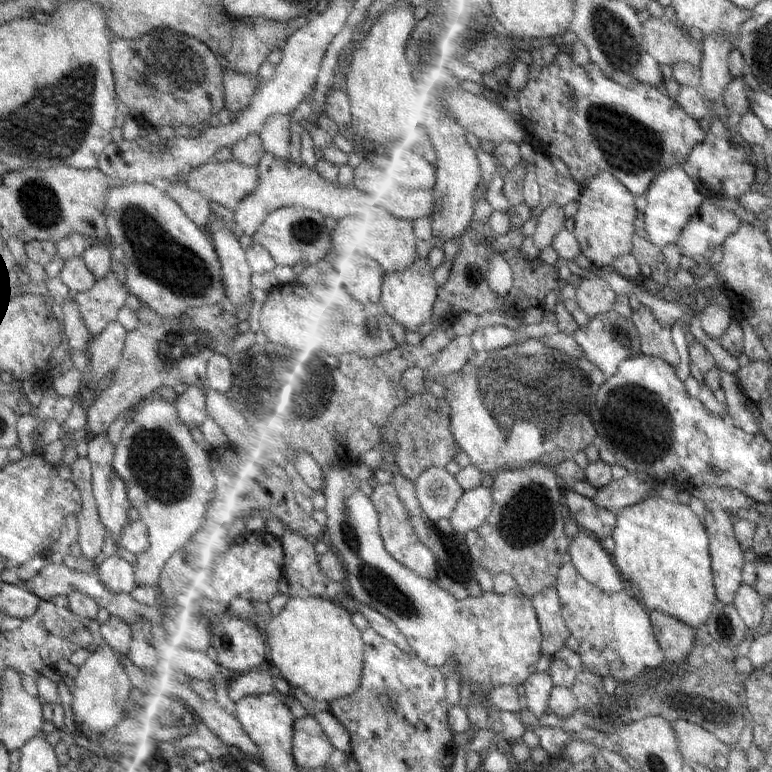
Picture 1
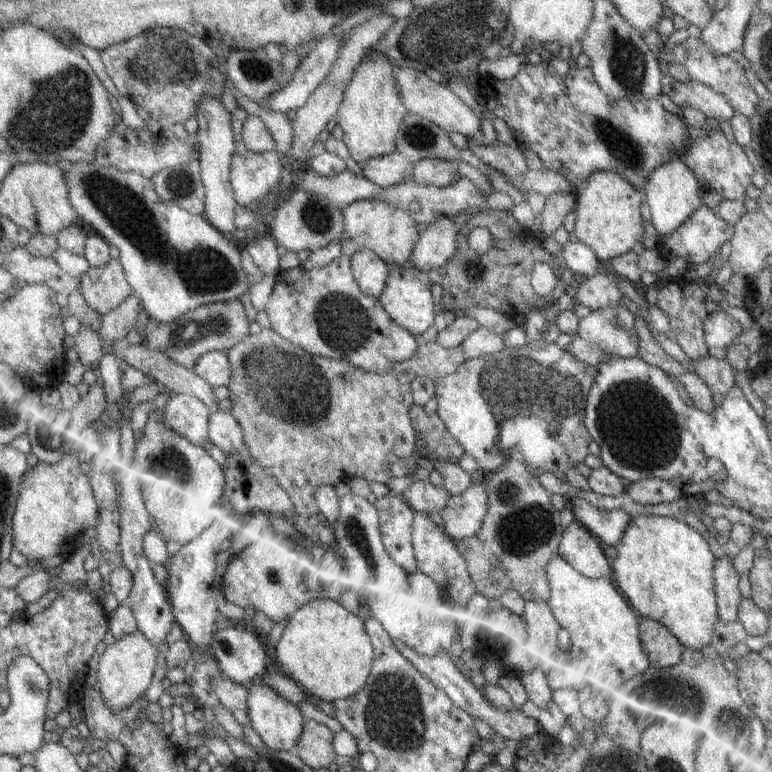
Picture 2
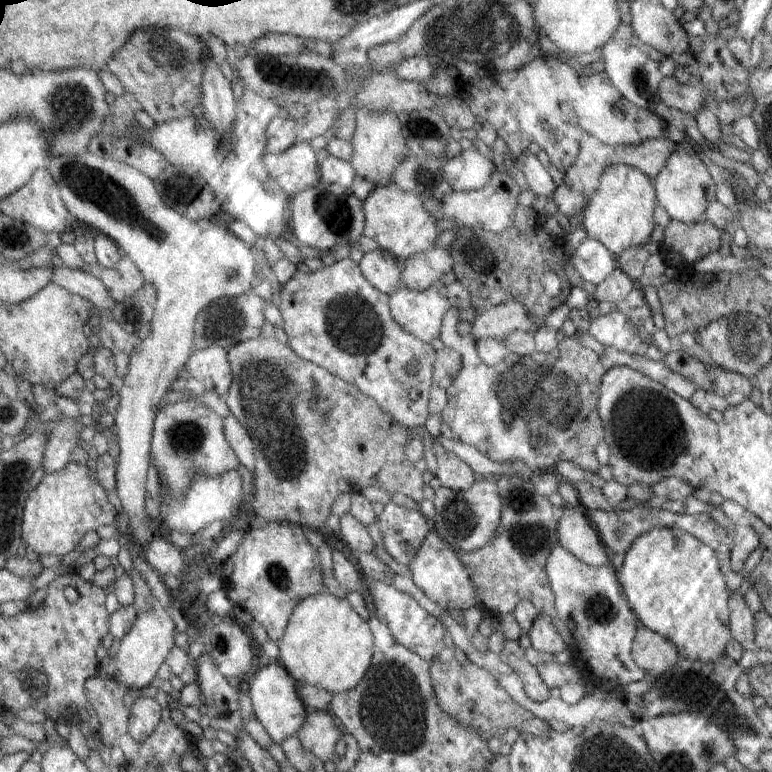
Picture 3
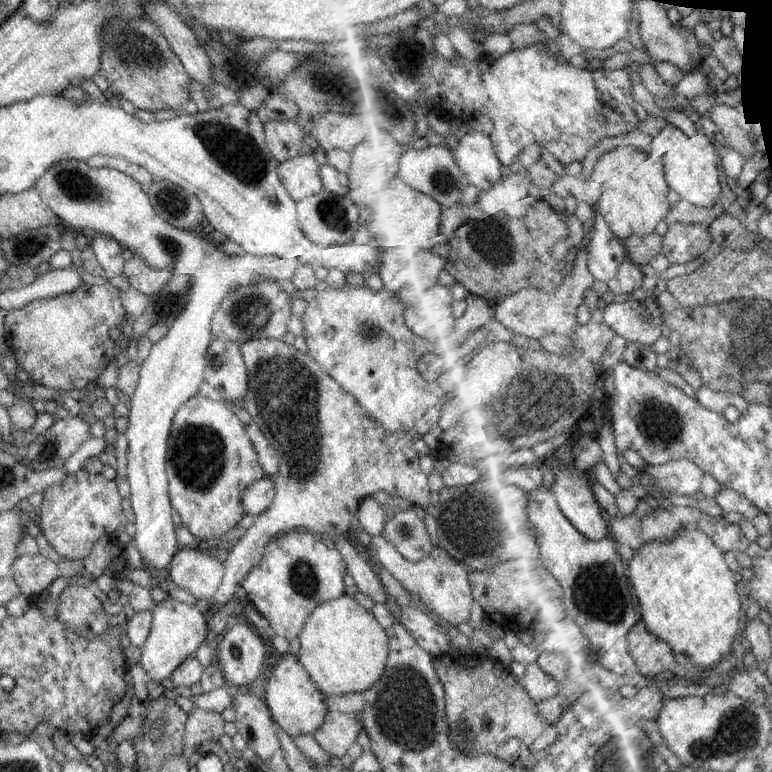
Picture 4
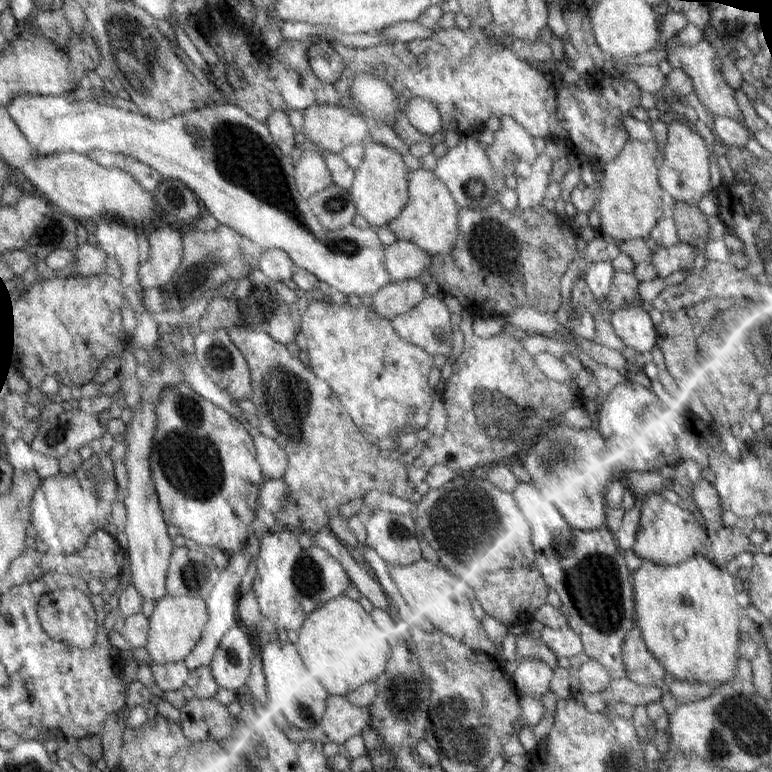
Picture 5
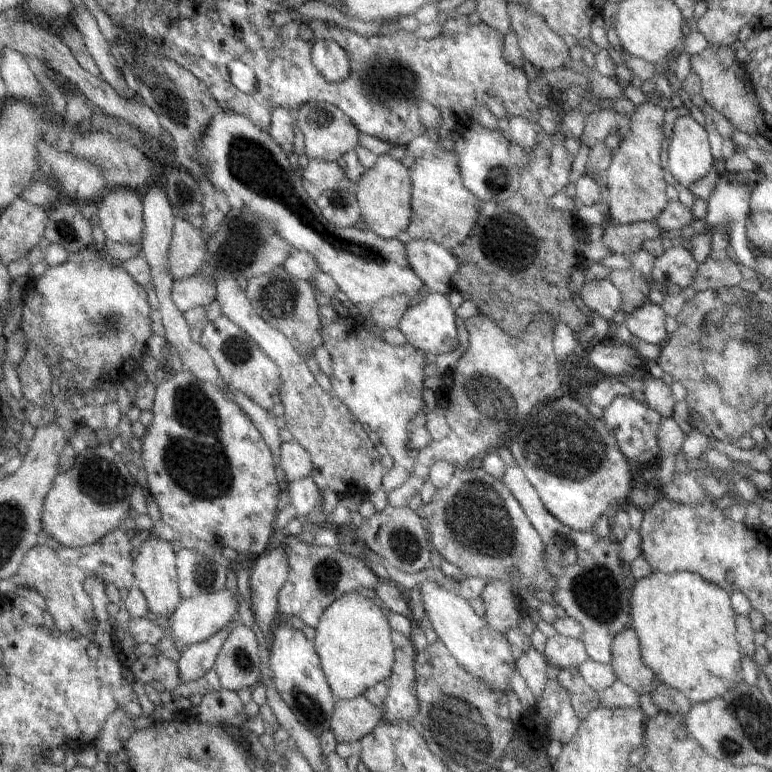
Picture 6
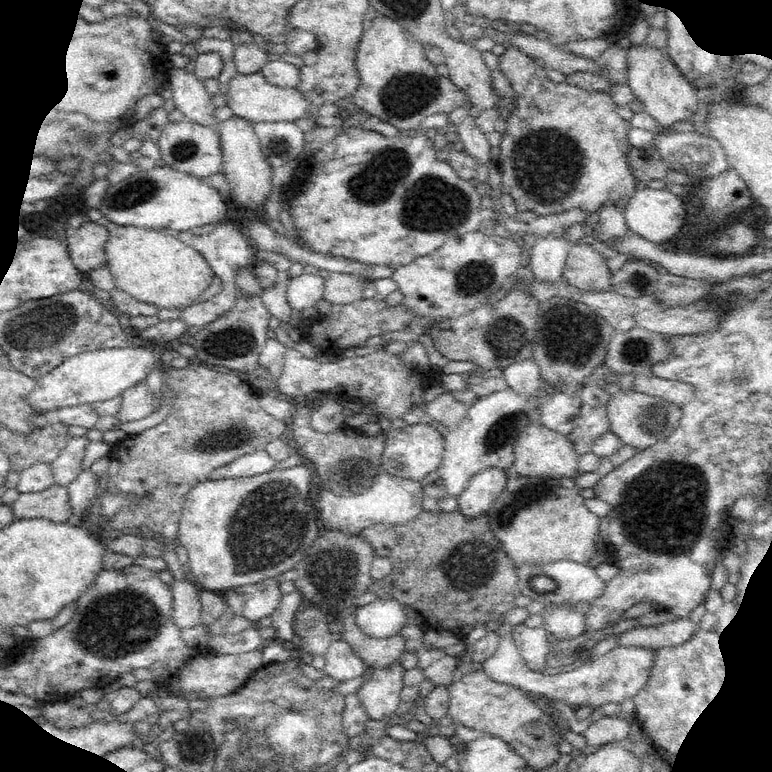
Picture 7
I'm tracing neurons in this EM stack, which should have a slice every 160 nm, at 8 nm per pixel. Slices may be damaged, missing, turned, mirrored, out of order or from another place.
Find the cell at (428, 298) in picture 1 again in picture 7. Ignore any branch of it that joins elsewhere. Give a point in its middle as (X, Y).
(410, 452)

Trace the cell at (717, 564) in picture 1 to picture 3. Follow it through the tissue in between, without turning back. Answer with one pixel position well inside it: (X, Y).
(740, 619)

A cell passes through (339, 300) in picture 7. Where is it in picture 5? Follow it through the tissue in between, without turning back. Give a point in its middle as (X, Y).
(275, 460)

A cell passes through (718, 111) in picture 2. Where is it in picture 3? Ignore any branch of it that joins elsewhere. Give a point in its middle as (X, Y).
(685, 98)

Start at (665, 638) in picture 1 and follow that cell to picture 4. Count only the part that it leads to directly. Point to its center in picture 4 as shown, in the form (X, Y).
(653, 657)

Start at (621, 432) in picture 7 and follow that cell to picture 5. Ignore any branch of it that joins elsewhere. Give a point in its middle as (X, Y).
(331, 128)

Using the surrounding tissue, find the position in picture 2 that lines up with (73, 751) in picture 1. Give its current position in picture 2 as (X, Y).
(79, 748)

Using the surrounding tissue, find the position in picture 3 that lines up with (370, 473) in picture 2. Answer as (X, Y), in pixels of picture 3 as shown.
(374, 475)

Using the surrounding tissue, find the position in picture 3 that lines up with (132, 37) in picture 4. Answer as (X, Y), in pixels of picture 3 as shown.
(138, 29)

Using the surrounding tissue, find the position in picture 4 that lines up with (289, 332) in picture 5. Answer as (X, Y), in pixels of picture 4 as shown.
(302, 334)

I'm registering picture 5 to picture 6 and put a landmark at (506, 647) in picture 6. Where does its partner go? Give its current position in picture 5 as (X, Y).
(509, 645)

